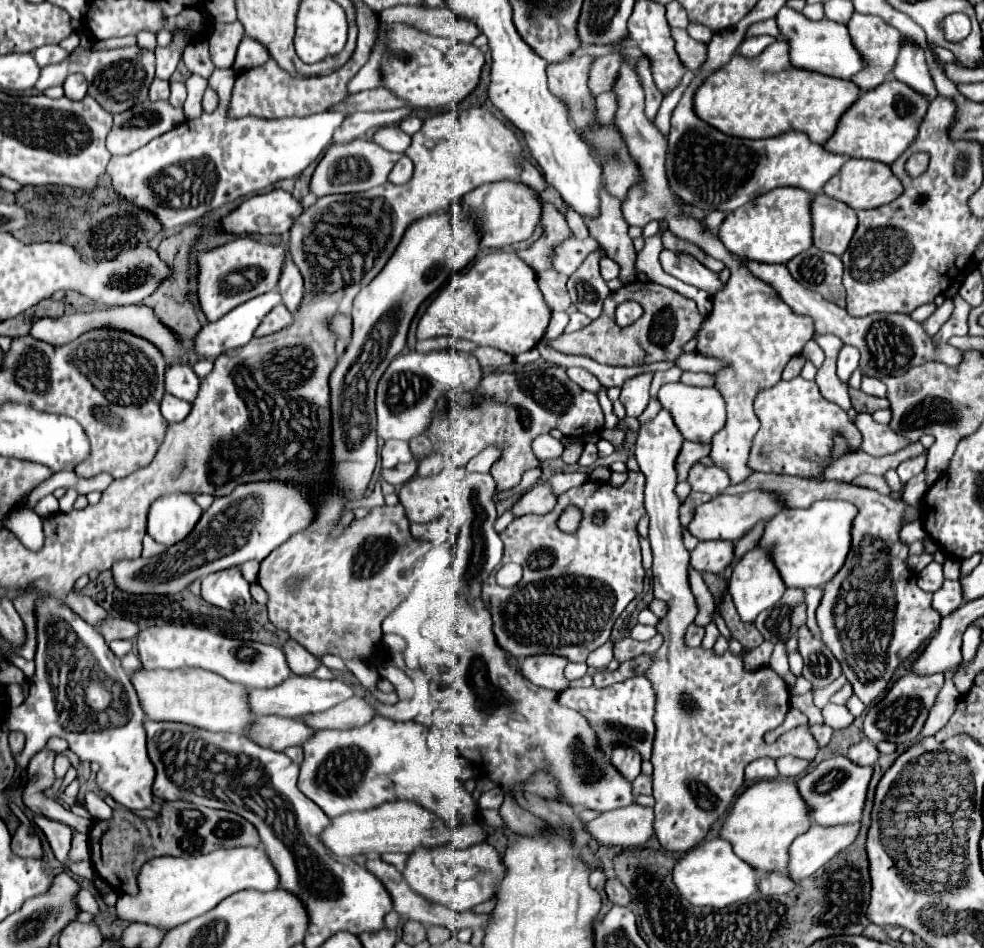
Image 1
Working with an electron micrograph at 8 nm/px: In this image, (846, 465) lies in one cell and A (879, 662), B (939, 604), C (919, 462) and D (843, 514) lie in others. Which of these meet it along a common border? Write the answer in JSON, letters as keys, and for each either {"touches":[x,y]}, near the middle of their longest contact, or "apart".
{"A":{"touches":[837,480]},"B":"apart","C":{"touches":[909,458]},"D":"apart"}

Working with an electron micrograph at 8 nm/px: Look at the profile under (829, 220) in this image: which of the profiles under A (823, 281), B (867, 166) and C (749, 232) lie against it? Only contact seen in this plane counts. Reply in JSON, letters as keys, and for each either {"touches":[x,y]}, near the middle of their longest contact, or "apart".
{"A":{"touches":[826,251]},"B":{"touches":[840,201]},"C":{"touches":[812,219]}}

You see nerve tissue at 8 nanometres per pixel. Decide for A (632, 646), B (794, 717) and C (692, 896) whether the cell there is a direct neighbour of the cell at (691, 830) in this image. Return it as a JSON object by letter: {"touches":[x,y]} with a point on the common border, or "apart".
{"A":{"touches":[660,643]},"B":{"touches":[790,729]},"C":{"touches":[692,847]}}

